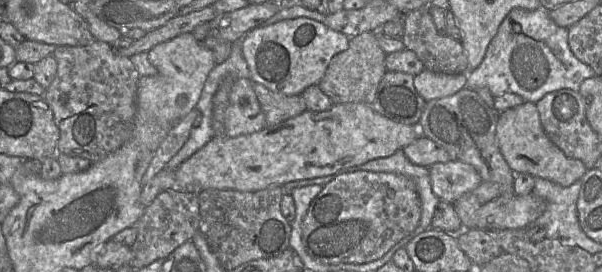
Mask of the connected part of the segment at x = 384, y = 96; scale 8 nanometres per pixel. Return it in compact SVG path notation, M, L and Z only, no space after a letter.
M387 71L376 92L373 109L383 116L407 125L416 125L426 101L414 86L414 76Z

